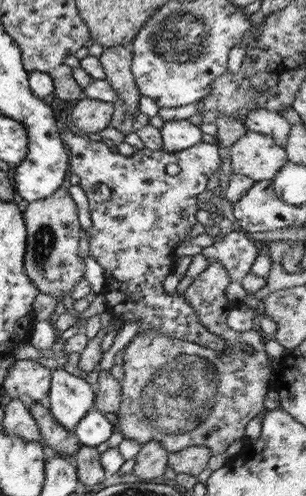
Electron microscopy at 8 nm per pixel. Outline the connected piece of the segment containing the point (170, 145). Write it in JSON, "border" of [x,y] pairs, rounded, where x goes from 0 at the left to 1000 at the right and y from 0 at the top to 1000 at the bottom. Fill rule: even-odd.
{"border":[[[562,242],[536,246],[520,260],[529,292],[523,302],[542,310],[608,302],[621,294],[637,294],[660,284],[660,268],[644,254],[621,250],[614,242]]]}

